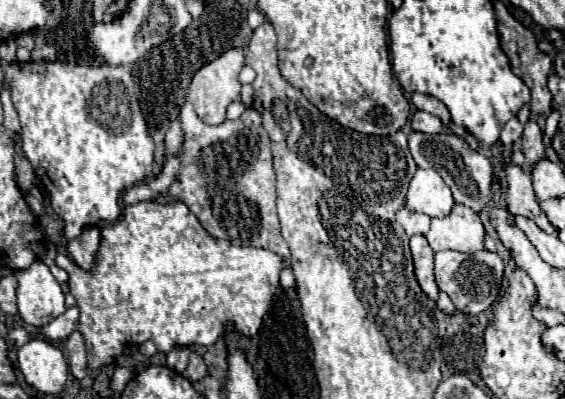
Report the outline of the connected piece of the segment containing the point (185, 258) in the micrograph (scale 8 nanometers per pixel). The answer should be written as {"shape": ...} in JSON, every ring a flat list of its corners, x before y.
{"shape":[[151,200,151,202,139,202,137,206,135,204,133,206,127,206,125,212,123,212,123,220,117,220,115,224,111,224,111,226,107,226,107,228,101,230,99,258,97,258,97,266,91,272,85,272,79,266,75,266,75,262,71,262,69,256,65,256,65,254,57,254,55,256,55,264,69,274,69,290,71,290,71,294,77,300,77,308,81,310,79,328,77,330,85,338,85,350,87,350,89,368,101,368,103,364,113,364,115,358,121,354,123,346,127,346,127,344,143,344,145,340,153,340,157,344,157,348,167,354,173,346,191,346,191,344,211,346,225,332,225,328,235,328,237,332,241,332,245,336,253,336,259,330,259,326,263,322,263,316,265,316,265,312,271,306,275,288,279,284,279,270,283,266,281,258,275,256,275,254,273,256,259,256,259,250,257,248,251,248,251,246,233,246,227,240,211,238,201,228,199,220,189,212,189,208,183,202,179,202,179,200,169,200,169,202]]}

